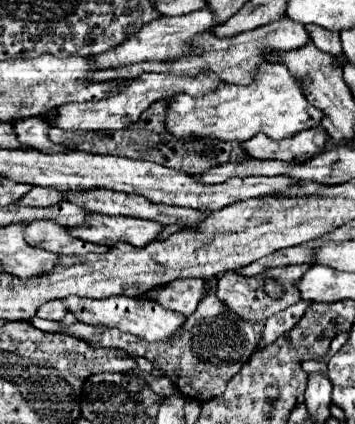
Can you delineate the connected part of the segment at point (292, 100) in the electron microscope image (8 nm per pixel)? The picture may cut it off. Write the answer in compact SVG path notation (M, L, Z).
M265 63L265 67L261 67L261 75L257 75L257 79L243 87L243 85L225 85L219 87L213 95L205 95L201 99L197 97L189 97L189 95L177 95L169 101L169 109L167 109L167 129L177 137L177 139L191 139L191 137L211 137L211 139L237 139L237 141L247 141L251 137L255 137L257 133L265 133L271 139L285 139L285 137L293 137L305 129L317 127L321 123L321 119L325 117L325 113L317 107L313 107L307 97L305 91L301 87L301 81L295 79L289 69L283 63Z

